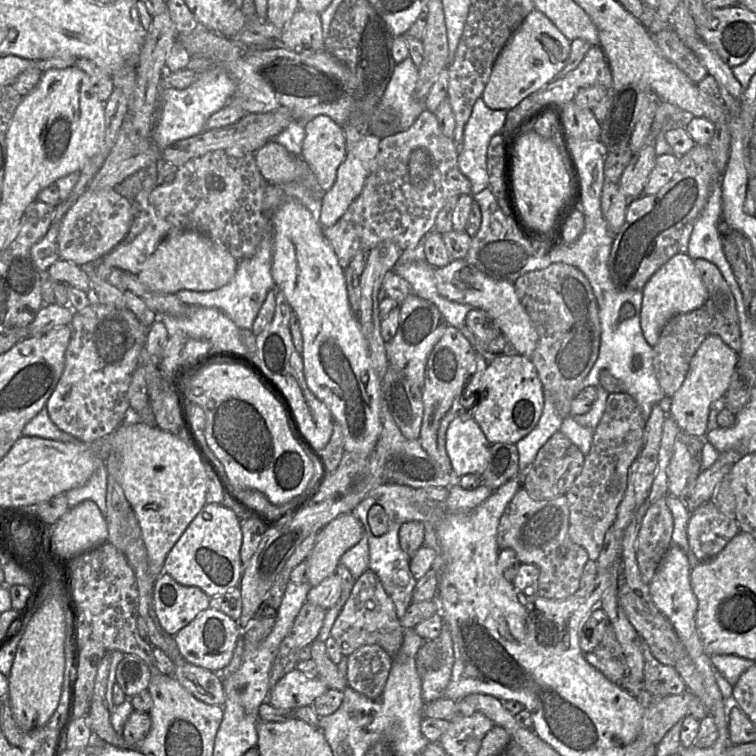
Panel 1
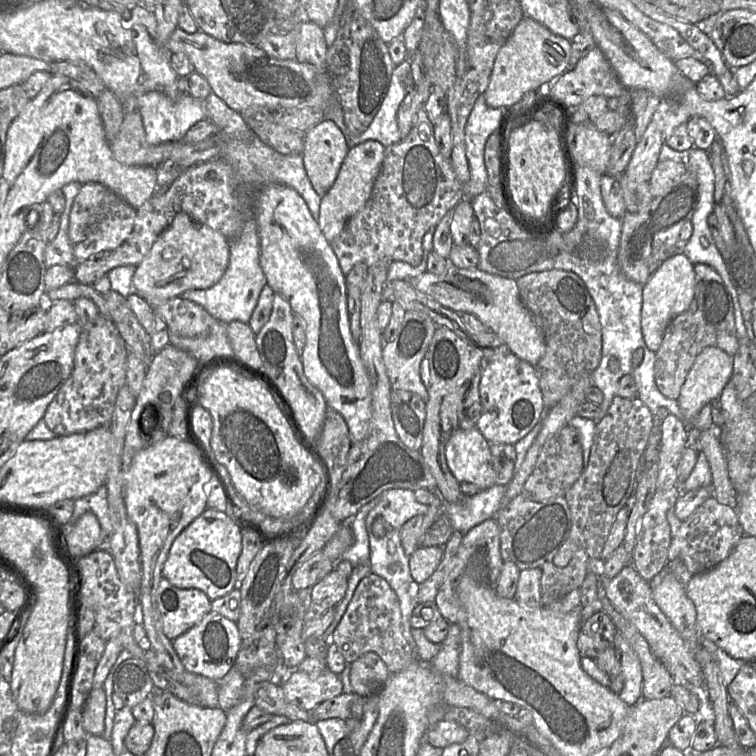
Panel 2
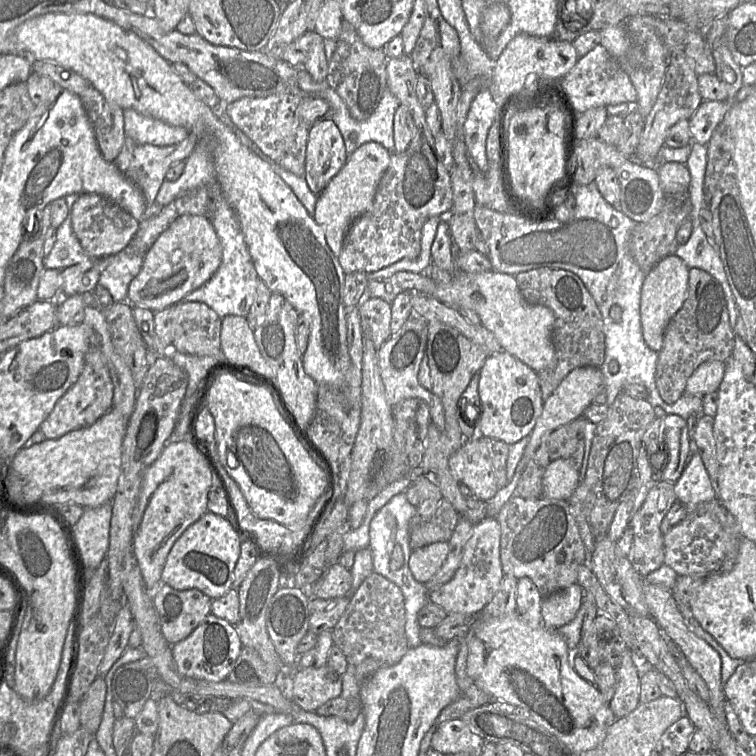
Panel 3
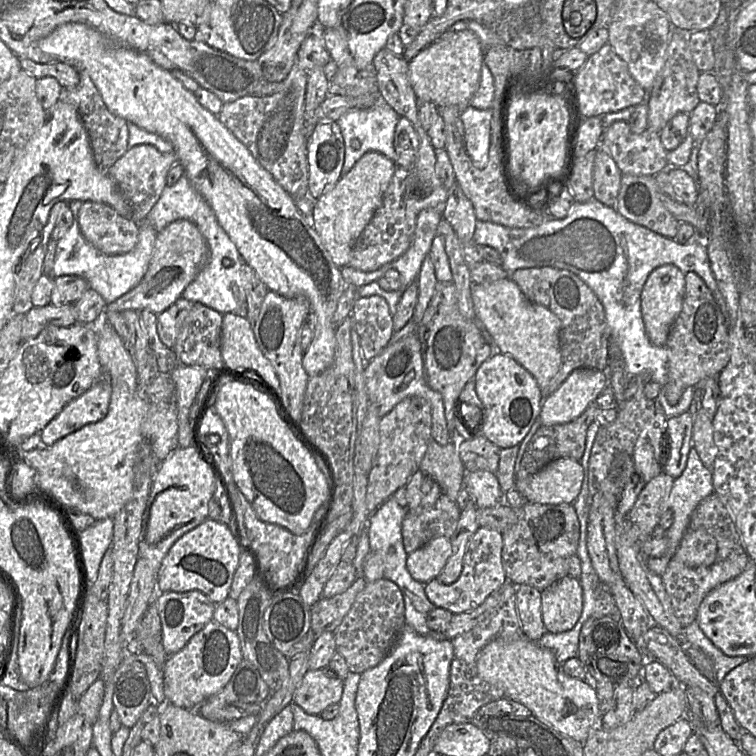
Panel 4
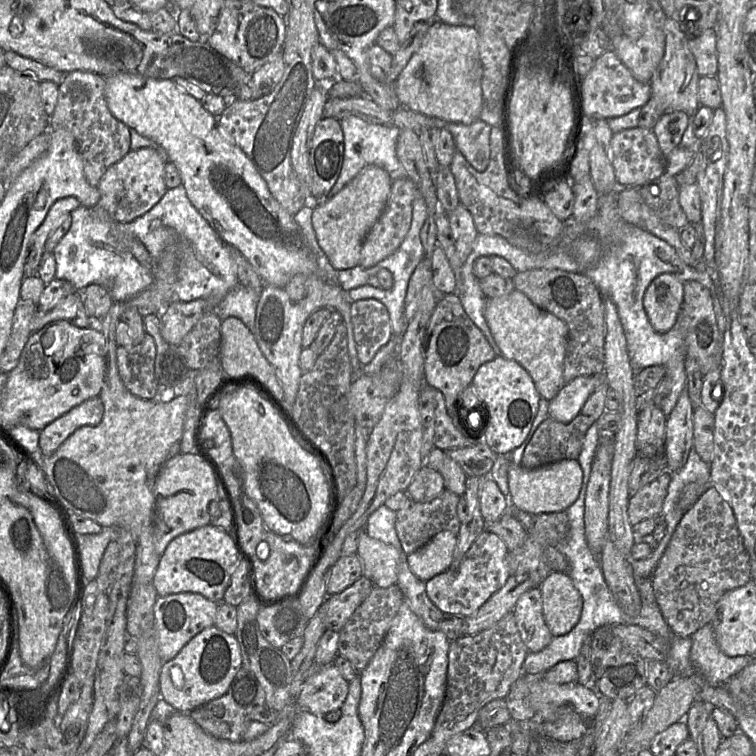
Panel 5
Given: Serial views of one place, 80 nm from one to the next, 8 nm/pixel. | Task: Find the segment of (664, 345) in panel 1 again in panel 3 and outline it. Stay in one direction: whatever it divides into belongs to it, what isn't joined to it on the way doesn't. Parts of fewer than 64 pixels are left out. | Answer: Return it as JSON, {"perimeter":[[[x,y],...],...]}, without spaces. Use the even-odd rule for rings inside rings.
{"perimeter":[[[689,268],[688,290],[680,310],[672,317],[665,332],[662,348],[658,351],[655,382],[661,398],[673,404],[685,392],[688,378],[695,369],[707,361],[726,362],[732,357],[734,333],[729,322],[729,312],[721,284],[709,273],[699,268]]]}

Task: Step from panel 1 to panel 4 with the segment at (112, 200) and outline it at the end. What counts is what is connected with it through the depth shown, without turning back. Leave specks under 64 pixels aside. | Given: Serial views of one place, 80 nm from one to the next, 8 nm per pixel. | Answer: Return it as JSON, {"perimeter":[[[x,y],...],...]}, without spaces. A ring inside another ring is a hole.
{"perimeter":[[[85,201],[78,211],[78,224],[84,239],[106,255],[126,254],[137,244],[139,223],[119,214],[108,204]]]}

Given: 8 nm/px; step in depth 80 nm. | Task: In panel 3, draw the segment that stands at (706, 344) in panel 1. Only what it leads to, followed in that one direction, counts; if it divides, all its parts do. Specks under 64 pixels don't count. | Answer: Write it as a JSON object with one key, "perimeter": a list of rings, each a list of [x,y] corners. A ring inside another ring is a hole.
{"perimeter":[[[707,361],[698,366],[686,383],[685,393],[703,397],[718,391],[723,379],[725,362]]]}

